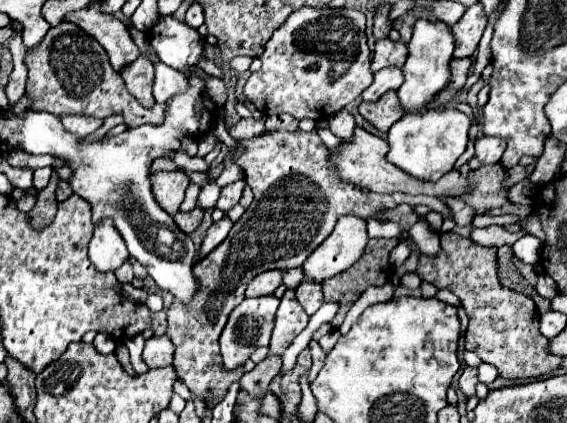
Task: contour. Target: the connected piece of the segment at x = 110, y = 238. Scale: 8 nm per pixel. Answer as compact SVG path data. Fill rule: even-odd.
M107 218L95 226L93 238L89 242L89 260L99 272L115 272L129 258L127 246L119 232L113 228L113 222Z

